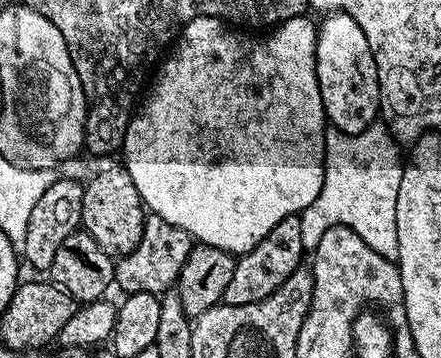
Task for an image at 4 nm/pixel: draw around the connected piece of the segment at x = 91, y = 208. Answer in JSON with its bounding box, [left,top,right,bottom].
[81,166,145,257]

